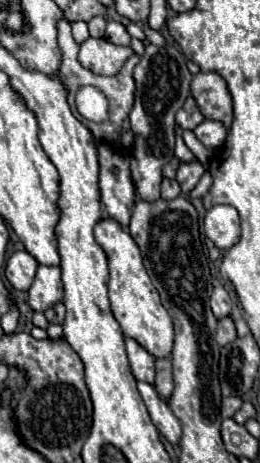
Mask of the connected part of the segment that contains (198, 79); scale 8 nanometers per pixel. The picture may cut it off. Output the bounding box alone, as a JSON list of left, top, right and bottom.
[191,72,233,128]

